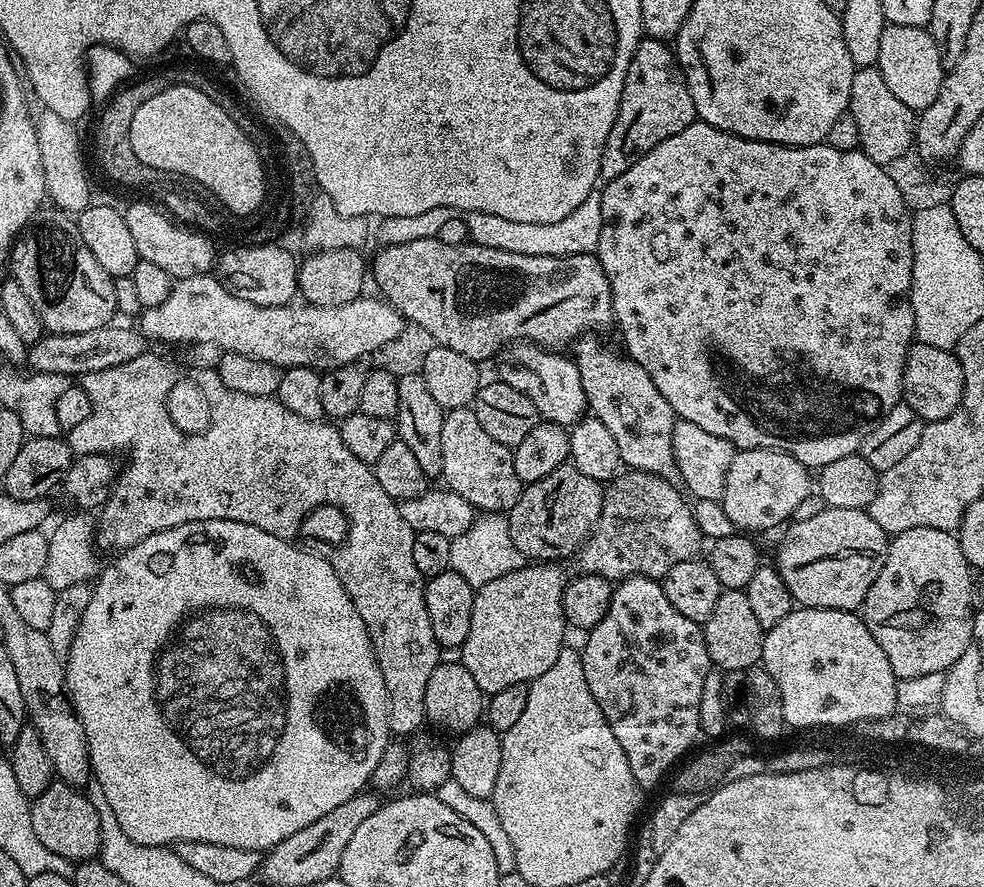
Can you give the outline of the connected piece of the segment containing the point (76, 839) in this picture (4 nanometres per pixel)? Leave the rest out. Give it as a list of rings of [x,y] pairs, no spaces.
[[[54,782],[42,794],[31,801],[34,834],[39,840],[54,850],[54,854],[62,854],[62,858],[73,862],[95,860],[100,855],[100,823],[98,810],[88,801],[87,795],[72,784]]]

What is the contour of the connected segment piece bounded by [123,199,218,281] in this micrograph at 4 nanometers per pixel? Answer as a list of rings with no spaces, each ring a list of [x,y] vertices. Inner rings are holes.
[[[136,200],[129,208],[123,209],[126,227],[134,237],[134,246],[140,259],[154,262],[154,266],[166,270],[166,274],[170,274],[173,281],[209,275],[218,260],[218,248],[208,241],[211,239],[205,233],[177,222],[155,203],[144,200]]]

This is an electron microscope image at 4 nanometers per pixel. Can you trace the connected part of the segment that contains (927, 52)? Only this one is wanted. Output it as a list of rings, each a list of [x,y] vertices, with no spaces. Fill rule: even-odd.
[[[888,24],[882,30],[875,67],[879,68],[882,78],[886,78],[890,91],[919,114],[931,106],[934,98],[938,98],[938,90],[942,90],[946,69],[940,54],[940,46],[927,27]]]

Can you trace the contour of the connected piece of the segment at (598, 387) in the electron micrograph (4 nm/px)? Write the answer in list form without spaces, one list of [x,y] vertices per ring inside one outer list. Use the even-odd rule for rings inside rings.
[[[589,334],[575,341],[574,359],[578,374],[582,378],[582,390],[586,394],[588,412],[606,430],[610,430],[614,442],[618,442],[621,465],[633,472],[648,472],[668,482],[676,476],[672,435],[677,422],[677,414],[662,398],[658,386],[650,382],[650,374],[633,362],[623,351],[611,348]]]

